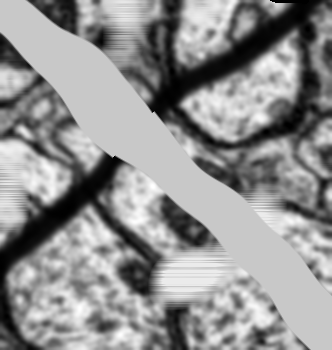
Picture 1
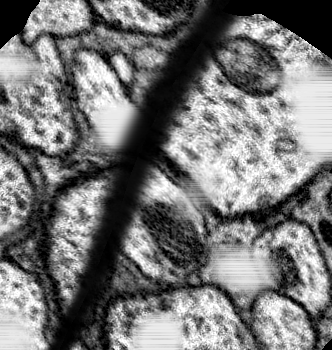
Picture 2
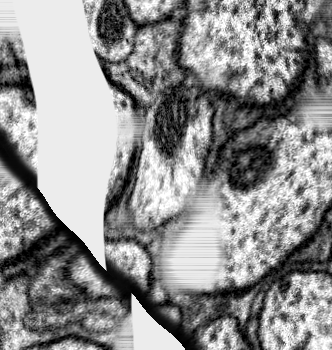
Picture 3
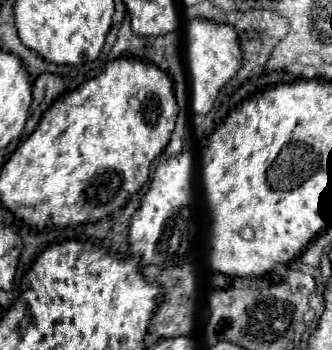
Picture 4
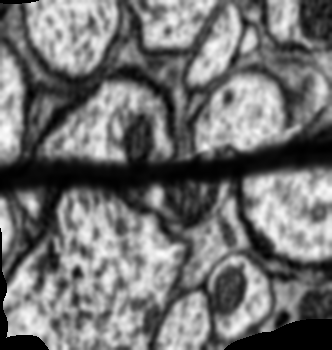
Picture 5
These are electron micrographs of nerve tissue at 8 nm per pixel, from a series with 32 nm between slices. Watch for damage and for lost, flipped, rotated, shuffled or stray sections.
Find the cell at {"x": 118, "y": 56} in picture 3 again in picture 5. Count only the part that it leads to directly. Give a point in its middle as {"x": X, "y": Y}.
{"x": 241, "y": 292}

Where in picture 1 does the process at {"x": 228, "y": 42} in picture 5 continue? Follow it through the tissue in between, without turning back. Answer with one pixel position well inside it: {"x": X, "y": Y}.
{"x": 28, "y": 167}

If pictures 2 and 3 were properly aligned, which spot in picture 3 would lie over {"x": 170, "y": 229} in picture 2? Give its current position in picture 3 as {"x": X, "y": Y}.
{"x": 169, "y": 128}

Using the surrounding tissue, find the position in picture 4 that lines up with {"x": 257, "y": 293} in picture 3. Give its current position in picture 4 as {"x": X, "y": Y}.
{"x": 109, "y": 51}

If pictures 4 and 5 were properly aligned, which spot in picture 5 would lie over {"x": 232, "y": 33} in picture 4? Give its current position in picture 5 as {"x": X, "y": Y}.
{"x": 275, "y": 92}

